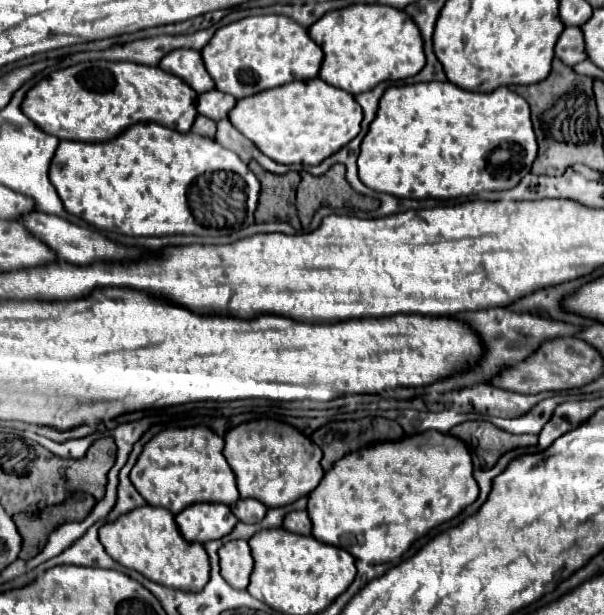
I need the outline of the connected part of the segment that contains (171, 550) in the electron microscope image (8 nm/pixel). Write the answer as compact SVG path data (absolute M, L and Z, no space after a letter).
M144 505L112 523L100 527L100 543L106 553L128 569L142 573L144 577L182 591L200 591L210 577L210 561L202 543L186 541L174 521L174 515L164 507Z

